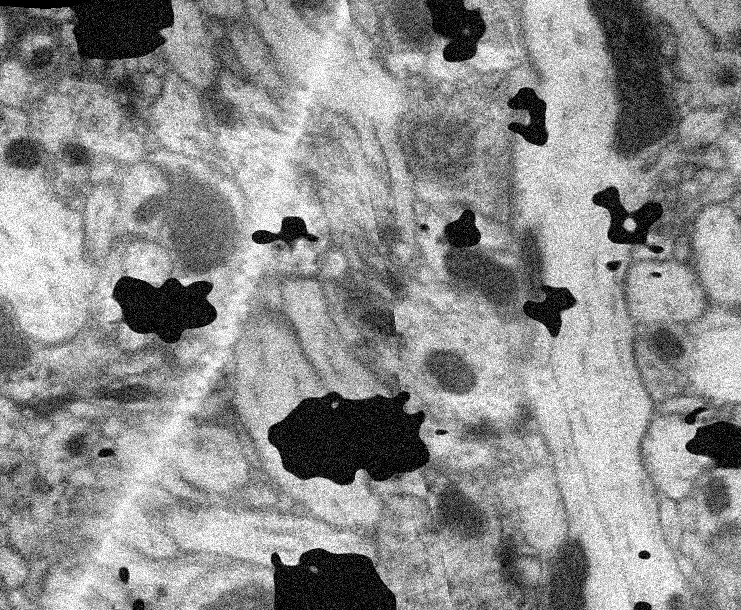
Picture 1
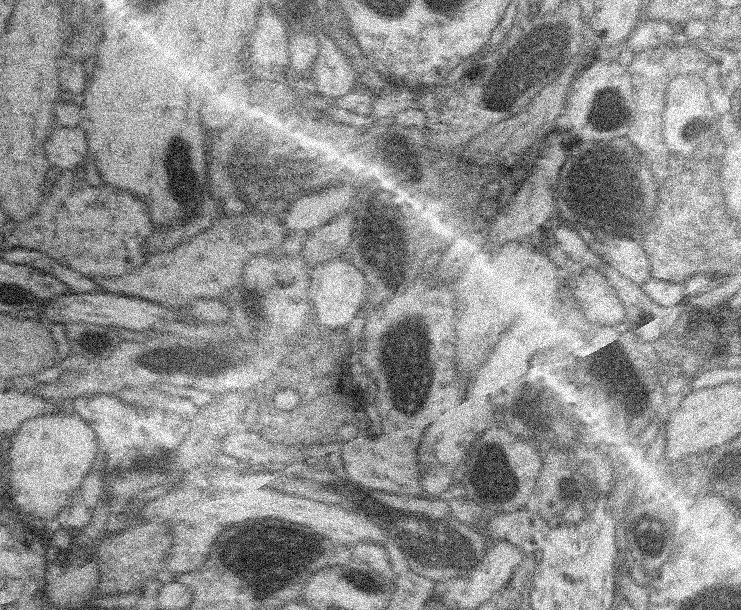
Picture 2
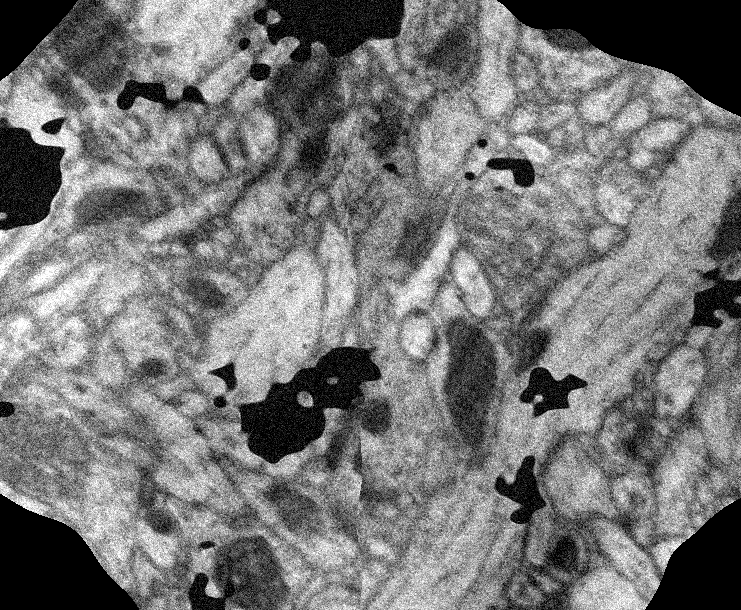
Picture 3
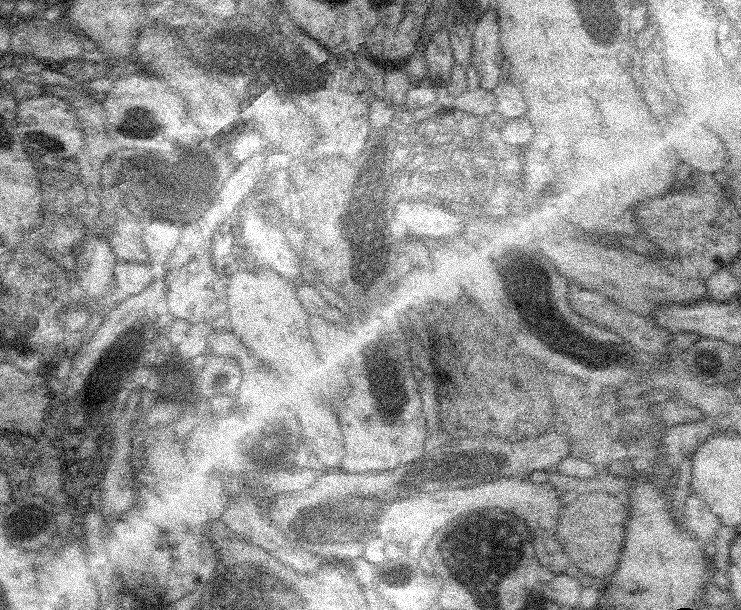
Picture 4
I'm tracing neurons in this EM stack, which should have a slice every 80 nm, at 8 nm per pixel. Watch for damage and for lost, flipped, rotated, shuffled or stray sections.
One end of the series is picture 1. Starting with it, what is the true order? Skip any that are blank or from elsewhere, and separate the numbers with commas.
1, 3, 4, 2

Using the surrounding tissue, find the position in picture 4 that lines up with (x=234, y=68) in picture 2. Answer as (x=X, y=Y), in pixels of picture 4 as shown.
(x=516, y=83)

